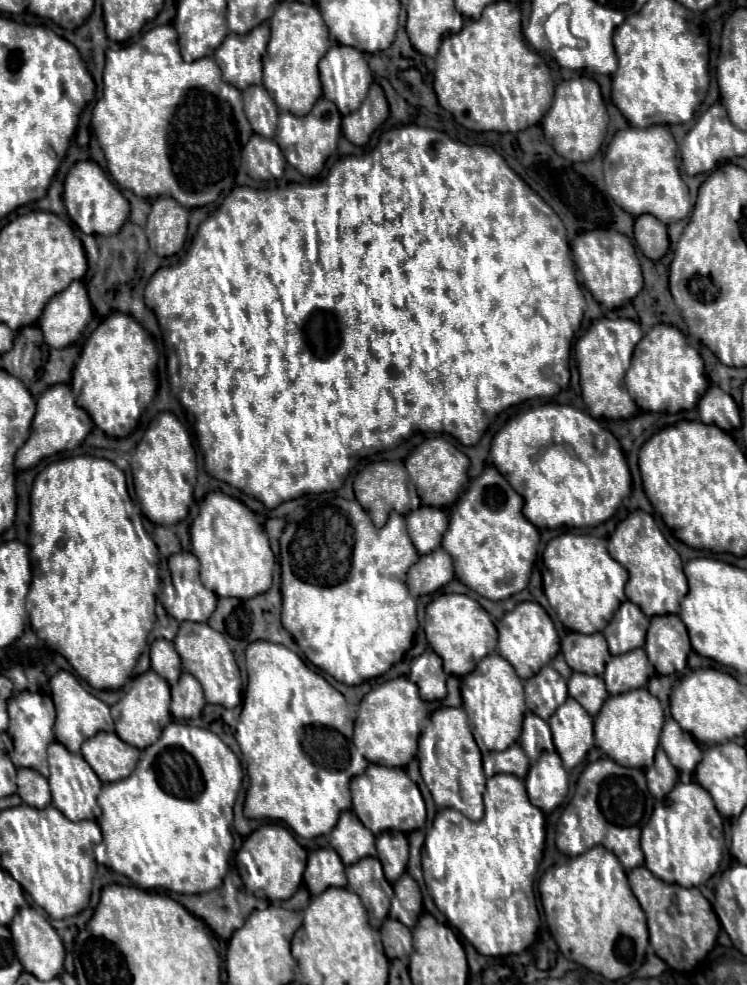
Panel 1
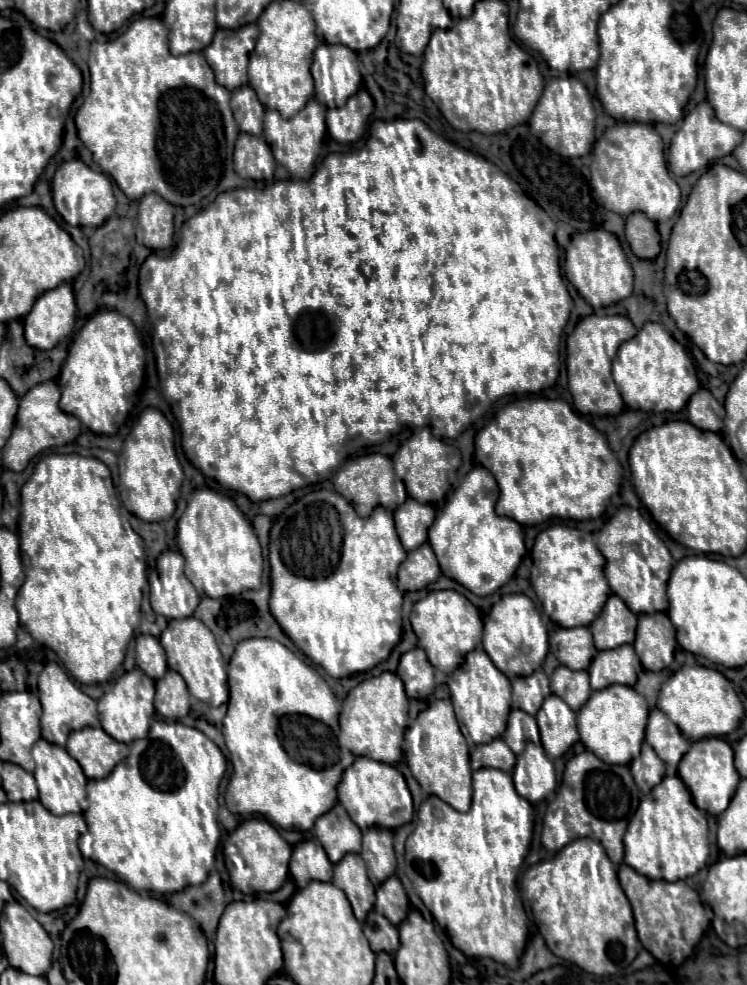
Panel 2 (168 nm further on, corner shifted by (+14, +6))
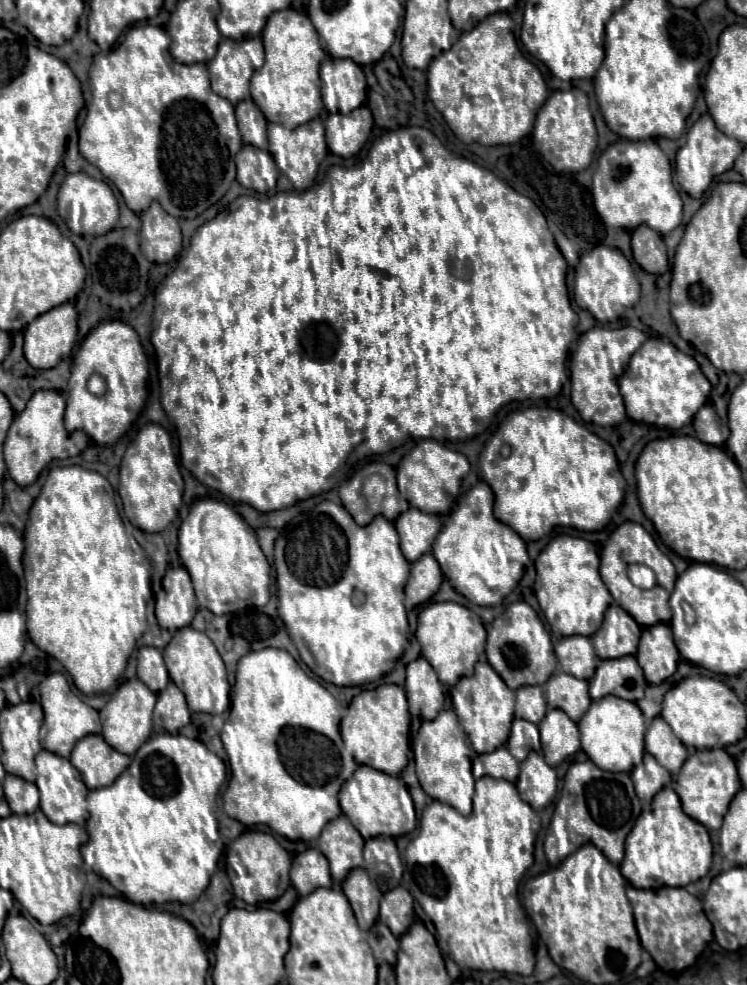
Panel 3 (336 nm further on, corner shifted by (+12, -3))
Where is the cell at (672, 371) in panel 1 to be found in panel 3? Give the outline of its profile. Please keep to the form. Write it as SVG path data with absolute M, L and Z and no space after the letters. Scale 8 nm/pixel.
M648 337L632 355L630 365L618 379L618 385L626 415L632 421L668 429L682 429L688 425L696 411L708 401L712 389L694 357L678 351L672 343L658 337Z

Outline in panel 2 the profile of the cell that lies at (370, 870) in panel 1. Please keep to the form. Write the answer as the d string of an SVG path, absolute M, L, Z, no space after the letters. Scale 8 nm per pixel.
M346 854L338 864L334 864L334 878L332 884L336 884L340 890L346 892L354 916L358 922L364 922L366 914L374 906L374 884L368 878L366 862L360 854Z

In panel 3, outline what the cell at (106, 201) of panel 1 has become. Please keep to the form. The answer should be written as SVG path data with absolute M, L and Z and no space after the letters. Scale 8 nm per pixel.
M70 173L58 191L58 215L64 219L68 229L76 235L106 235L118 221L118 203L112 189L104 181L96 181L86 173Z

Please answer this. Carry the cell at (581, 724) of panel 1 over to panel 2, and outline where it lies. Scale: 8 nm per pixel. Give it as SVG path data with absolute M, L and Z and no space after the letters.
M556 694L544 698L544 704L536 714L536 722L540 726L540 738L548 758L564 756L580 740L576 730L576 714Z

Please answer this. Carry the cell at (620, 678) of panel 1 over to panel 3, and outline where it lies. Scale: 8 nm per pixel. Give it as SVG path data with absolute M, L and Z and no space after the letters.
M632 655L602 661L594 679L590 679L592 699L618 695L620 699L626 701L638 701L644 697L644 689L646 689L644 673Z

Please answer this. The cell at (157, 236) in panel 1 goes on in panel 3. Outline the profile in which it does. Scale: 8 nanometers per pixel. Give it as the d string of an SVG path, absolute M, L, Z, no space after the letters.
M154 201L142 215L142 253L152 263L168 263L182 249L182 231L178 219L168 215L158 201Z

